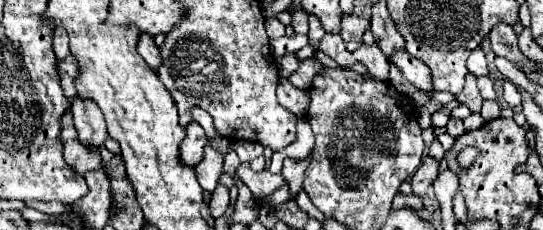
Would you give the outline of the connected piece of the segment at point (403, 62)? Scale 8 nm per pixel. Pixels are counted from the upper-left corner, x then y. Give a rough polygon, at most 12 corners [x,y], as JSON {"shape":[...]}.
{"shape":[[395,52],[391,62],[423,92],[435,92],[431,70],[407,52]]}

